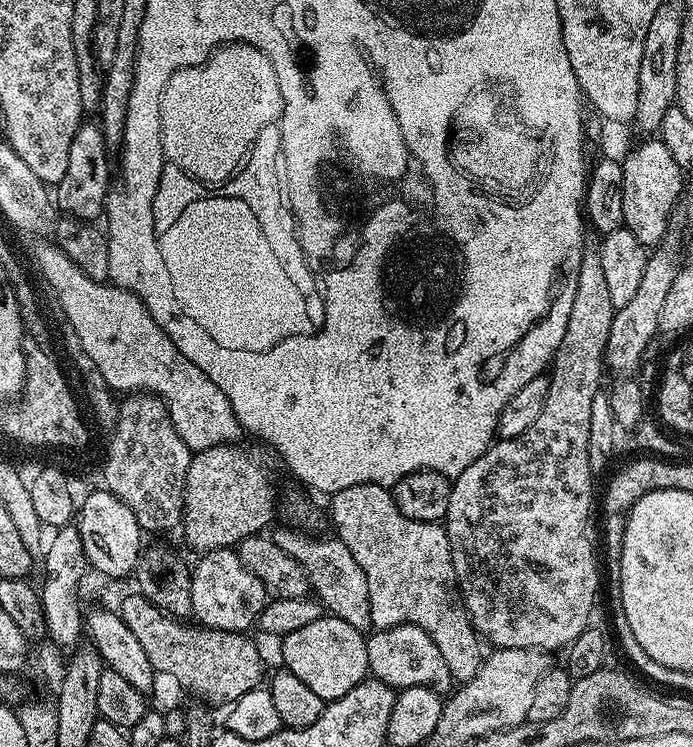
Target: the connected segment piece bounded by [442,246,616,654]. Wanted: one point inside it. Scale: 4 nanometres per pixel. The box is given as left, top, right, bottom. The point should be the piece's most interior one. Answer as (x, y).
(519, 524)

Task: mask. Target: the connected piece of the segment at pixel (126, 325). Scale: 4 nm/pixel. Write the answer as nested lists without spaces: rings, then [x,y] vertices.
[[[55,242],[39,244],[35,245],[34,258],[36,254],[36,264],[44,271],[43,283],[47,284],[56,296],[67,327],[78,336],[82,350],[98,366],[100,379],[107,387],[109,384],[114,391],[120,392],[119,394],[153,394],[160,397],[168,407],[174,430],[178,430],[182,442],[186,442],[186,446],[190,449],[213,448],[219,444],[239,441],[242,429],[226,394],[218,390],[218,386],[210,382],[206,373],[198,370],[198,366],[194,366],[194,362],[190,362],[186,354],[182,354],[182,350],[174,346],[174,342],[170,342],[170,338],[160,329],[158,322],[154,322],[150,310],[146,310],[144,303],[133,292],[118,288],[111,282],[95,280],[82,274],[80,267],[60,249],[59,244]]]

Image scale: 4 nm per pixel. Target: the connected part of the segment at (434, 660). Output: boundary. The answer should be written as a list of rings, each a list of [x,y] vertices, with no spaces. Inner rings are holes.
[[[399,624],[393,628],[381,628],[367,637],[368,671],[375,679],[394,689],[422,686],[441,694],[453,691],[454,681],[450,666],[442,659],[434,638],[413,624]]]

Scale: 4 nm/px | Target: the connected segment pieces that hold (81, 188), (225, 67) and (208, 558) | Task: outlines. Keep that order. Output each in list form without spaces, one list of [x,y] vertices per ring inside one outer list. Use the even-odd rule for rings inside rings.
[[[81,123],[80,128],[74,134],[74,142],[70,142],[70,155],[66,161],[66,174],[62,174],[62,182],[55,185],[54,200],[59,211],[65,217],[96,222],[99,221],[99,216],[101,219],[105,215],[108,203],[110,191],[108,159],[110,159],[110,153],[99,123],[88,123]]]
[[[225,44],[217,48],[203,64],[179,68],[170,82],[166,82],[166,90],[162,90],[160,99],[160,141],[164,147],[165,161],[176,165],[181,173],[187,174],[193,181],[223,181],[247,160],[254,138],[258,138],[258,133],[266,130],[266,126],[277,123],[283,109],[278,74],[274,74],[270,58],[249,44]]]
[[[219,548],[205,552],[191,569],[193,610],[192,616],[206,628],[216,631],[247,633],[260,616],[270,597],[262,582],[244,568],[239,551]]]

